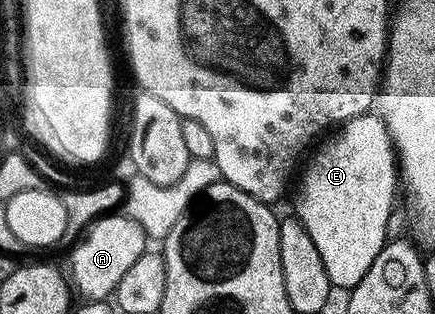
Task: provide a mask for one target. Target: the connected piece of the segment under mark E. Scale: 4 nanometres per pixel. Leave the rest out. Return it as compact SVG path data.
M370 112L355 116L333 133L320 143L321 147L318 145L312 151L314 154L309 167L300 171L295 216L303 228L307 228L311 240L315 240L319 256L323 256L330 287L337 289L338 286L343 292L349 292L367 275L367 270L387 243L385 233L389 230L389 217L393 214L393 197L399 194L399 167L393 141L380 114Z

